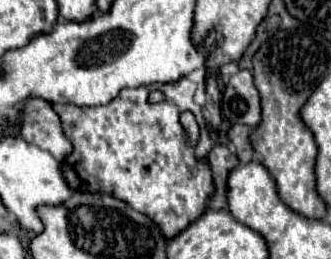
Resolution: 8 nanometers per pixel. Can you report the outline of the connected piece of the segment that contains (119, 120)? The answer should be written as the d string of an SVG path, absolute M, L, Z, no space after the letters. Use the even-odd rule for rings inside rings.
M184 76L168 84L150 84L120 92L104 106L80 108L76 104L50 102L62 120L64 136L74 146L62 162L62 174L68 186L72 190L116 196L154 220L166 238L174 238L206 210L206 198L212 192L210 168L204 164L204 158L200 158L210 152L212 140L202 108L192 100L194 92L196 84ZM150 90L162 90L166 102L148 104ZM184 110L194 112L200 124L200 142L196 148L184 144L184 130L178 120Z

